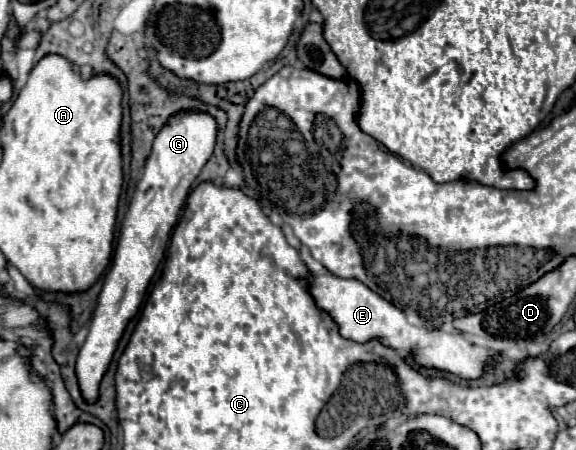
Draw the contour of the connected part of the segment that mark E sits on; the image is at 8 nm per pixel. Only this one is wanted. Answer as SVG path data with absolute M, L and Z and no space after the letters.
M331 274L329 276L313 276L311 294L313 294L317 306L321 310L329 312L331 318L339 324L341 336L355 340L355 342L367 342L377 336L383 344L387 344L399 352L413 354L415 360L427 368L449 370L465 380L475 380L481 376L481 370L483 370L483 364L487 362L487 358L493 358L497 354L495 350L487 350L483 346L469 342L463 334L443 332L443 330L427 330L427 328L409 324L405 314L397 306L383 300L379 294L369 290L359 280L345 280L345 278L331 276Z

